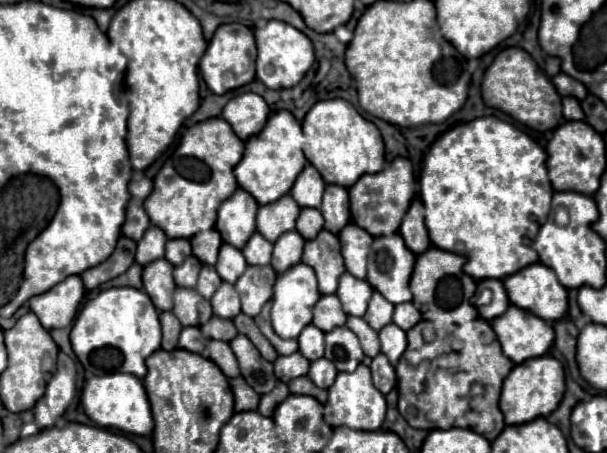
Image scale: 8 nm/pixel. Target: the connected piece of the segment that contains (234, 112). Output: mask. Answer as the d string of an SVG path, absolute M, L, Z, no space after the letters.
M243 93L225 105L223 119L233 127L235 135L245 141L265 127L265 119L269 119L269 107L261 95Z

